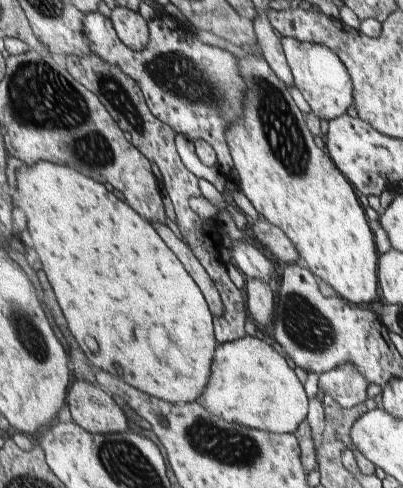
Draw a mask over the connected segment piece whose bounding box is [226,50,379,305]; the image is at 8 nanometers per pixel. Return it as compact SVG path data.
M248 52L246 58L237 58L237 67L249 90L243 103L243 118L231 123L226 140L234 168L239 174L238 187L262 218L280 227L297 248L301 262L307 264L310 272L326 281L337 294L352 305L369 305L378 298L379 272L378 254L372 230L364 216L362 206L356 200L352 184L344 178L324 150L314 146L314 136L300 108L294 104L290 88L270 68L267 60Z

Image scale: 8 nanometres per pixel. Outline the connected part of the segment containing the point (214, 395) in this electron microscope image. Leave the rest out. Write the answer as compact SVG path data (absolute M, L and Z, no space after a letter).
M260 336L222 343L213 356L212 376L198 401L210 414L232 424L271 433L297 431L309 414L304 385L288 362Z

